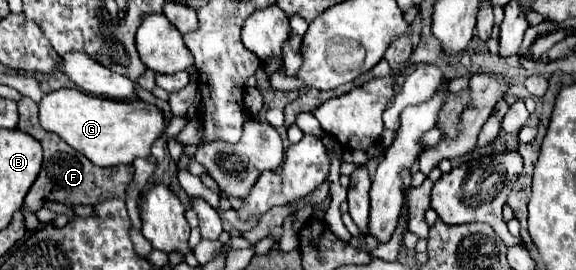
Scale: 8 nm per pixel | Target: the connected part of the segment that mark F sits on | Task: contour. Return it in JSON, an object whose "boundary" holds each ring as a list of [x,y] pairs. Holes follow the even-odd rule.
{"boundary":[[[23,98],[19,102],[19,126],[17,128],[31,134],[33,138],[37,138],[43,144],[43,168],[41,168],[35,184],[31,186],[31,190],[23,202],[23,210],[35,214],[37,210],[43,208],[45,200],[61,202],[65,206],[77,206],[77,204],[97,206],[109,198],[125,200],[125,192],[127,192],[129,182],[133,180],[135,168],[131,164],[127,164],[127,166],[119,164],[113,168],[99,168],[91,160],[87,160],[85,156],[75,156],[75,150],[71,150],[57,134],[41,128],[39,118],[37,118],[37,110],[39,110],[37,104],[29,98]],[[115,192],[117,192],[117,196],[115,196]]]}

